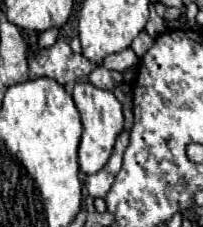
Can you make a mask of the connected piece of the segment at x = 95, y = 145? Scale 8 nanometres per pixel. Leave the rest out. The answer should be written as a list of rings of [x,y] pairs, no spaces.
[[[89,81],[75,83],[71,95],[73,95],[73,101],[75,101],[79,113],[81,113],[81,121],[83,121],[83,137],[81,137],[81,145],[79,145],[79,167],[81,167],[81,173],[93,175],[107,163],[107,159],[113,151],[115,139],[125,125],[123,109],[111,91],[97,89]]]

